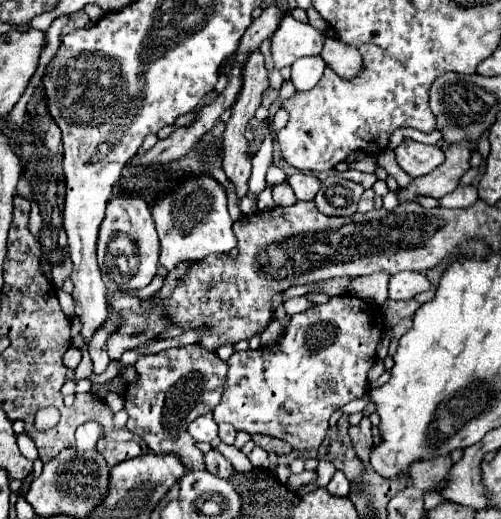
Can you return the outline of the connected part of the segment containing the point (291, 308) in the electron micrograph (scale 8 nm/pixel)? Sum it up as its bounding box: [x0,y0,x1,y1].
[286,297,316,315]

